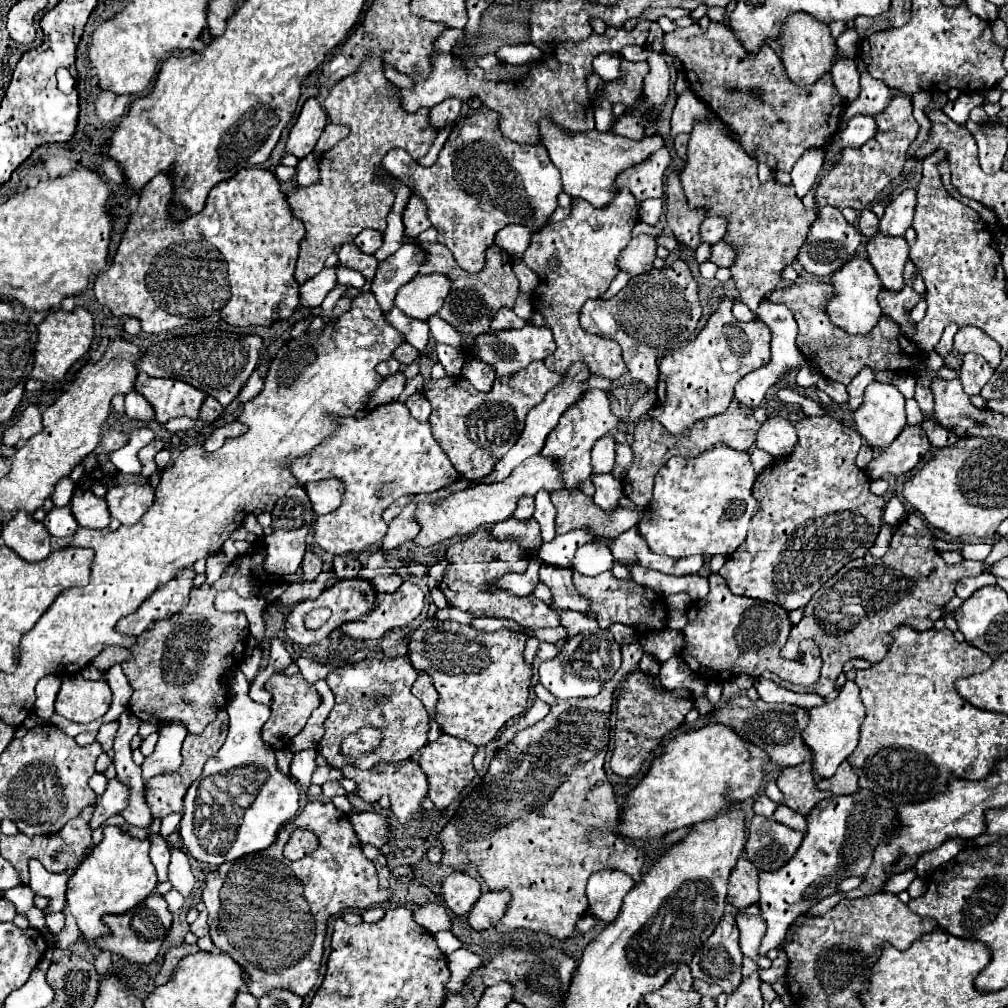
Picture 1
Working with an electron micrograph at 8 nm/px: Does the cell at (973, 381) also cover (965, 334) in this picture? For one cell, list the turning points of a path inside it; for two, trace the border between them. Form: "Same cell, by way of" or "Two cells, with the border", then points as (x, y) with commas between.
Two cells, with the border (960, 356), (964, 356), (966, 353), (971, 352), (977, 353), (978, 355), (984, 357), (984, 359), (990, 364), (990, 367), (994, 369)

